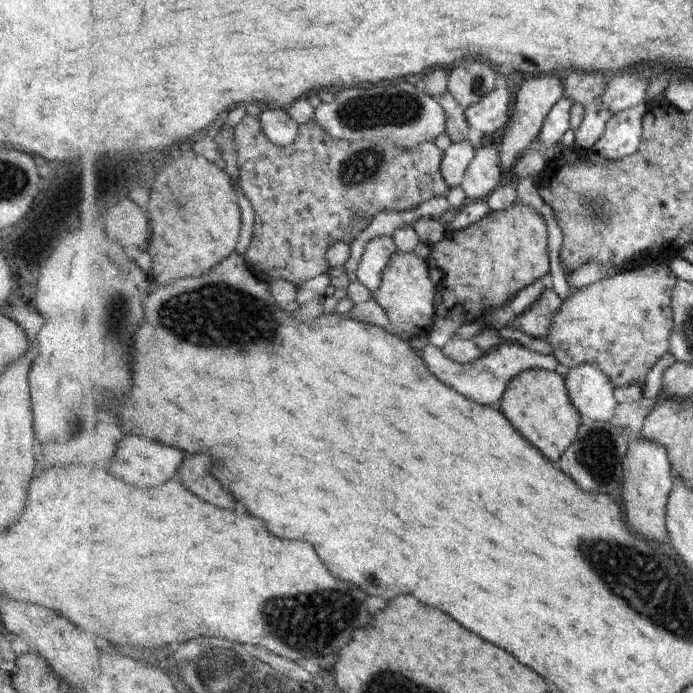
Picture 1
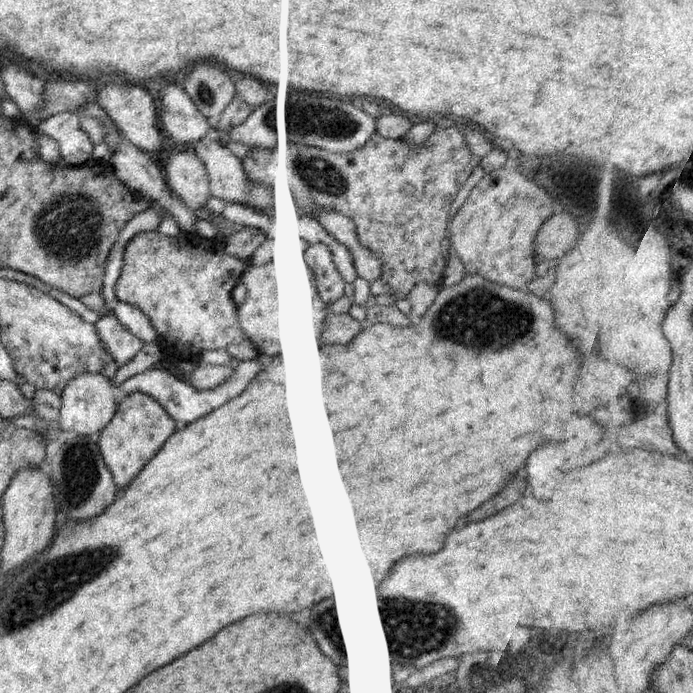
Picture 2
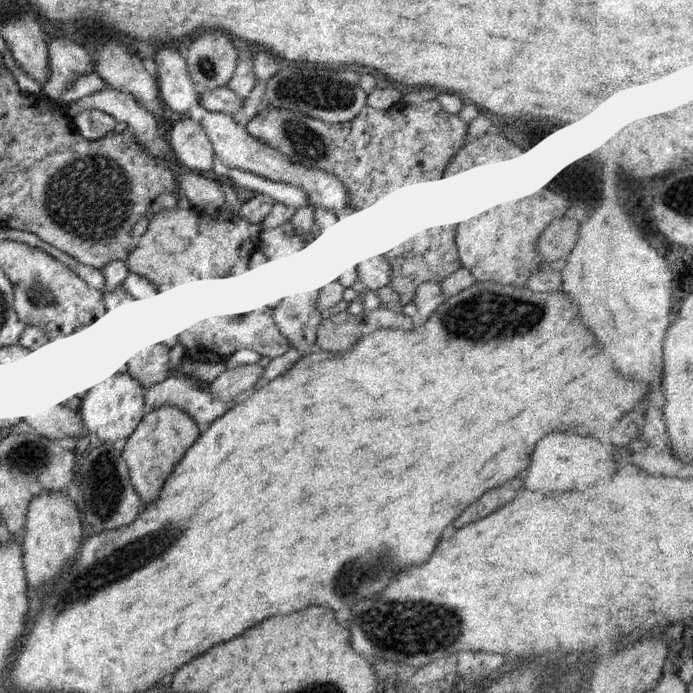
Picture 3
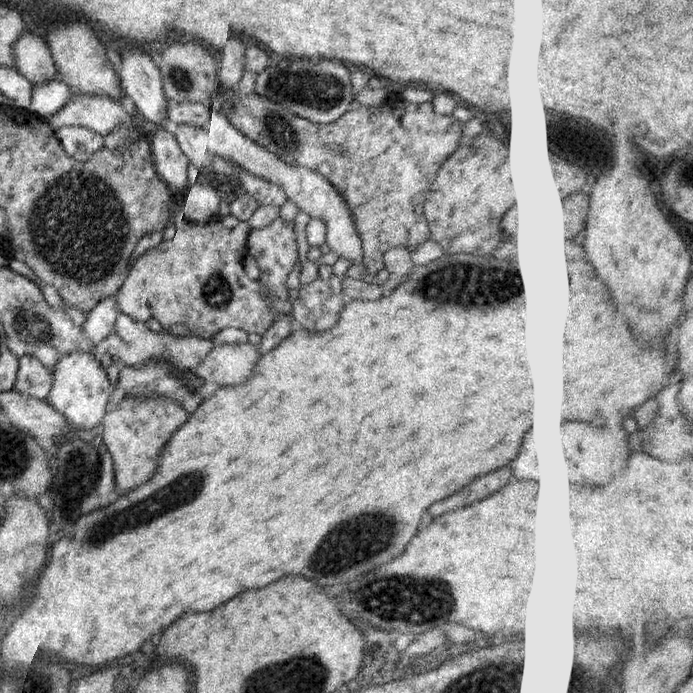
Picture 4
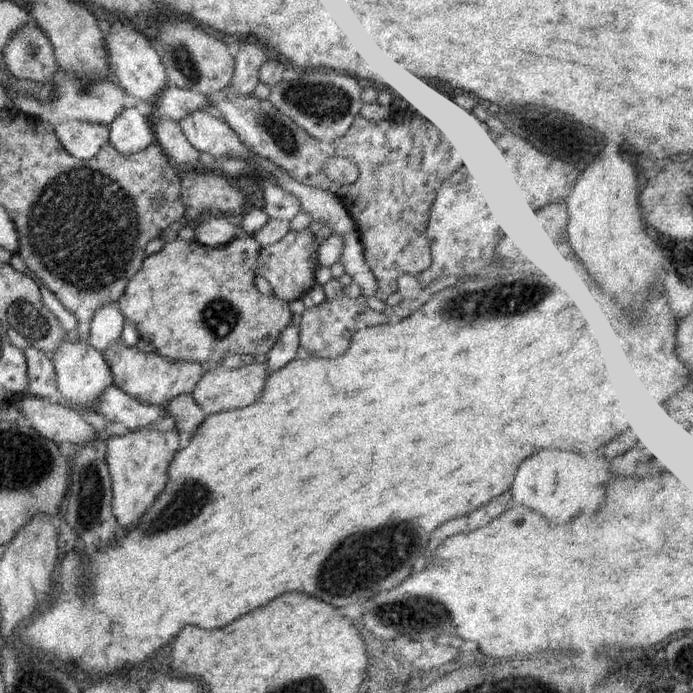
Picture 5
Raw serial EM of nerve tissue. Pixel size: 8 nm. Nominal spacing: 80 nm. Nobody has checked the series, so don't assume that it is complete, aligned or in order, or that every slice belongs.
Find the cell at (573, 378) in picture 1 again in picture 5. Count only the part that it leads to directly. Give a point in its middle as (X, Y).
(83, 373)

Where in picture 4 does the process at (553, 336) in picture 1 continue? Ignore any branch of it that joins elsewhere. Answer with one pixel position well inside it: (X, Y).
(31, 326)

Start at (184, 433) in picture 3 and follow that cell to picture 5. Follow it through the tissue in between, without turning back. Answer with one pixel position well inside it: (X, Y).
(139, 462)

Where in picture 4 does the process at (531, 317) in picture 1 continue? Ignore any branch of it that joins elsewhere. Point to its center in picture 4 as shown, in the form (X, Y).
(136, 346)

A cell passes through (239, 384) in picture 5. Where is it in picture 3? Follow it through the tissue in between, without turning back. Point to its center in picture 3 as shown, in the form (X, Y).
(228, 386)

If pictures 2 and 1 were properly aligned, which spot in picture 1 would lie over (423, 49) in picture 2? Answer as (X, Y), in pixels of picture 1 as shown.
(275, 36)

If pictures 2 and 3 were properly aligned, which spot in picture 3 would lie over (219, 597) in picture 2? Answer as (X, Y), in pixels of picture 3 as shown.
(248, 596)

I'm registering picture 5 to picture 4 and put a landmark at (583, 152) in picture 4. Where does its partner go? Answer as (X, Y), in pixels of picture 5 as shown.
(572, 156)

